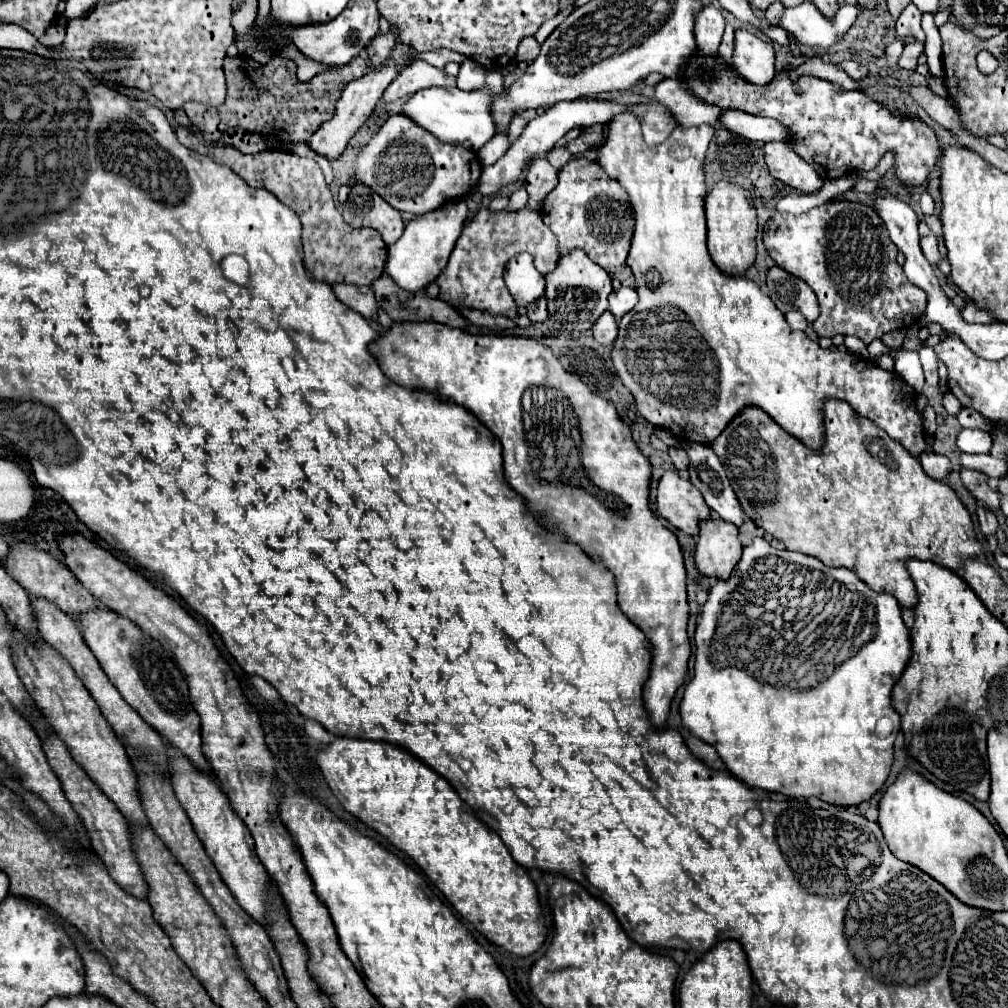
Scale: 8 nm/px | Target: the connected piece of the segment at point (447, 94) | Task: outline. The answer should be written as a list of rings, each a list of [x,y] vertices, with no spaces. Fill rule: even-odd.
[[[490,72],[486,78],[486,88],[478,92],[462,92],[458,88],[424,88],[406,98],[400,114],[408,116],[446,144],[458,144],[478,152],[496,132],[496,124],[490,116],[490,96],[502,92],[502,88],[504,78],[500,72]]]

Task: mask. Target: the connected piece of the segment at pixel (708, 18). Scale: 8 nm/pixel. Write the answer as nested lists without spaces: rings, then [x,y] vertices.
[[[704,6],[702,12],[696,18],[694,34],[696,34],[696,44],[698,50],[704,56],[718,56],[718,46],[724,34],[724,16],[718,8],[714,6]]]

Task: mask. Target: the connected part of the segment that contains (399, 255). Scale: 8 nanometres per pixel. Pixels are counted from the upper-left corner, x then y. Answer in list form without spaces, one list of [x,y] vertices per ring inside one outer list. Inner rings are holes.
[[[462,198],[450,200],[434,212],[414,216],[406,224],[400,240],[394,242],[392,246],[388,246],[388,262],[386,262],[384,272],[400,288],[406,288],[408,292],[424,290],[428,284],[432,284],[438,278],[442,268],[446,268],[450,252],[452,252],[452,248],[454,248],[454,244],[462,232],[462,224],[464,224],[466,216],[468,216],[468,208],[466,208],[466,202]]]

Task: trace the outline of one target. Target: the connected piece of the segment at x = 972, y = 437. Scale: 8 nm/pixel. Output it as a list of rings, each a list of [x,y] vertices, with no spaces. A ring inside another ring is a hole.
[[[964,428],[958,434],[956,446],[964,454],[984,454],[984,452],[990,452],[992,436],[986,430],[970,430],[970,428]]]

